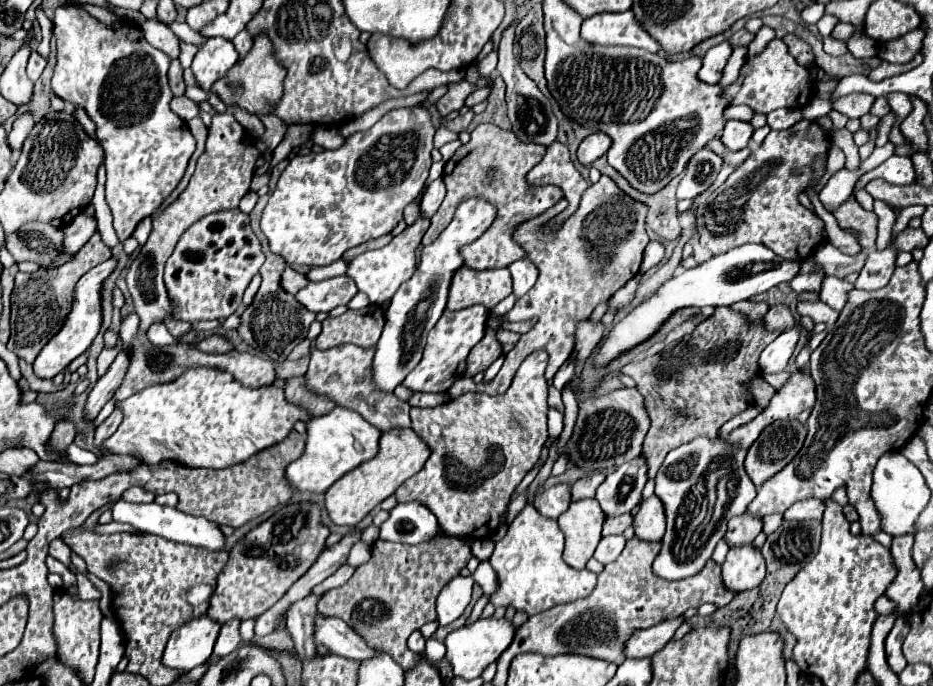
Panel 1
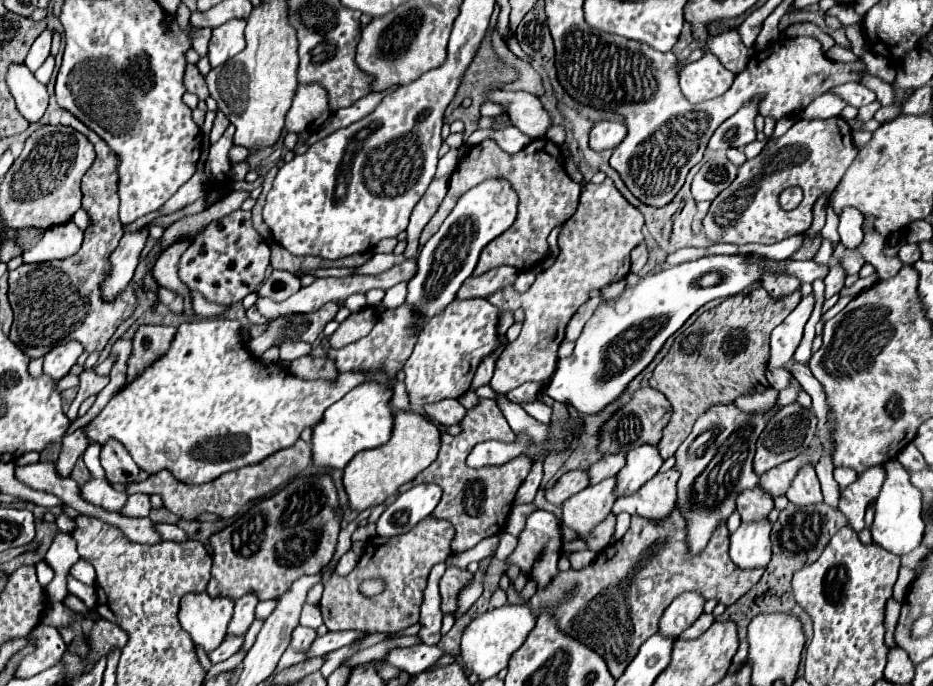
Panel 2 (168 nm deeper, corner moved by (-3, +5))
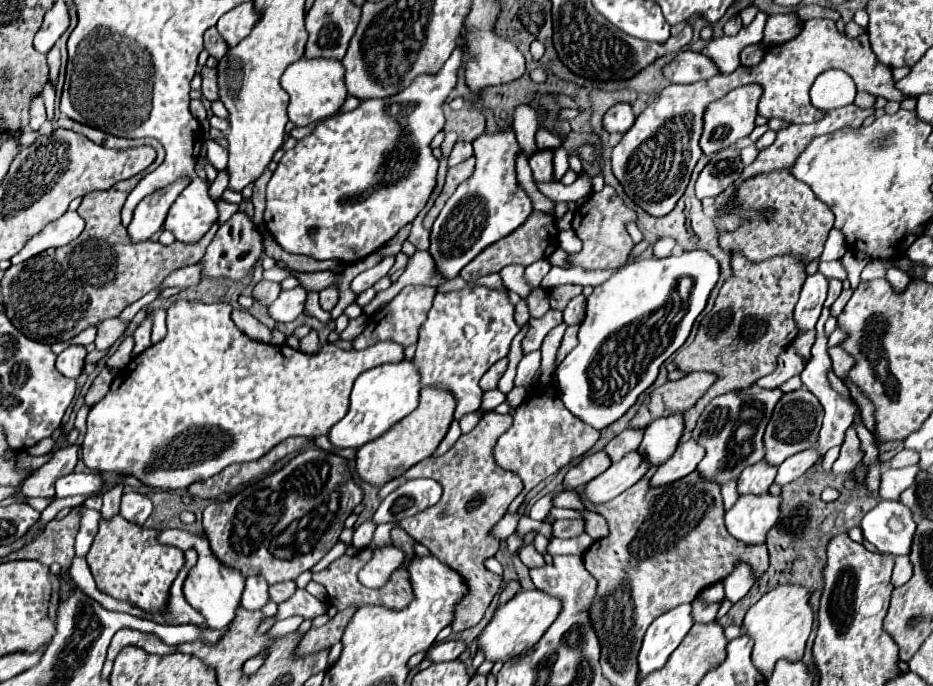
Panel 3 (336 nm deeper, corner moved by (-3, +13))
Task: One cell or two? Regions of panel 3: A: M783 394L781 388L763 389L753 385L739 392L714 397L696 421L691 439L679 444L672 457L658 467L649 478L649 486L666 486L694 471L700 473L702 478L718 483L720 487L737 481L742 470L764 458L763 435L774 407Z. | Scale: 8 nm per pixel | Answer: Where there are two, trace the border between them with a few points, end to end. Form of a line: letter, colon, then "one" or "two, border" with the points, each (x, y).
A: two, border (691, 439), (697, 442), (704, 451), (695, 470)

